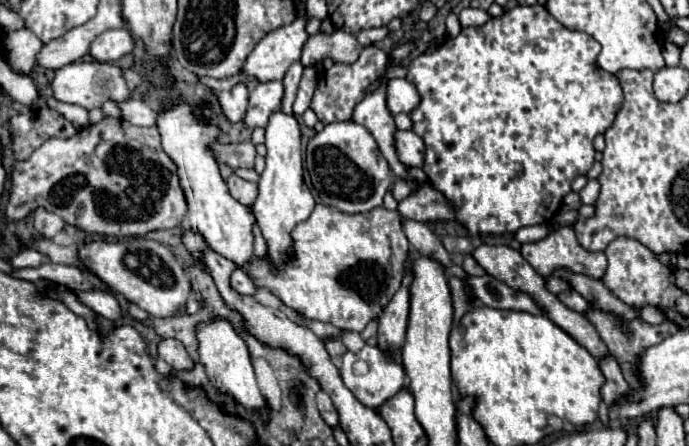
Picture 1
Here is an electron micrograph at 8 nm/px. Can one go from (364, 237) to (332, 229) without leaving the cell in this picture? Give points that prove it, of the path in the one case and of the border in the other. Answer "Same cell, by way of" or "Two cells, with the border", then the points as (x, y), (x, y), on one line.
Same cell, by way of (348, 242)

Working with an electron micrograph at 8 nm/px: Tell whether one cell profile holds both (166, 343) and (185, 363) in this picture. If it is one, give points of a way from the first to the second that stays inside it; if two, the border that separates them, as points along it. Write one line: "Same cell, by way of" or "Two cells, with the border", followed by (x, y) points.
Same cell, by way of (173, 353)

